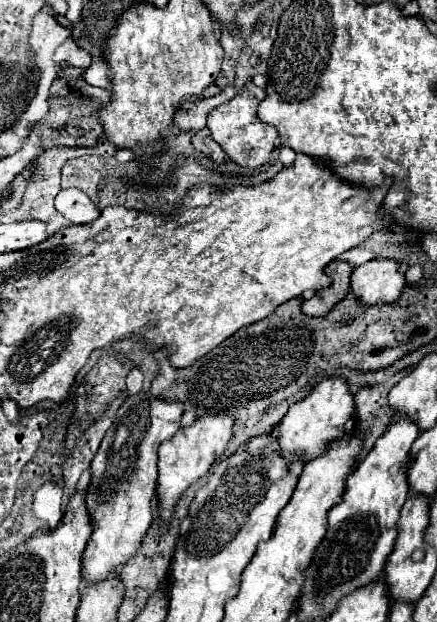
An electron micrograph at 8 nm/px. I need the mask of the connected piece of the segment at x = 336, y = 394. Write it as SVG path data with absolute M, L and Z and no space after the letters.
M342 377L324 379L314 387L314 391L306 399L292 405L286 417L282 419L282 423L278 425L278 443L280 443L282 455L292 463L294 461L308 463L324 455L330 449L330 443L346 435L344 423L348 421L348 417L352 417L352 413L354 413L354 399L352 399L352 393L348 391L346 381Z

